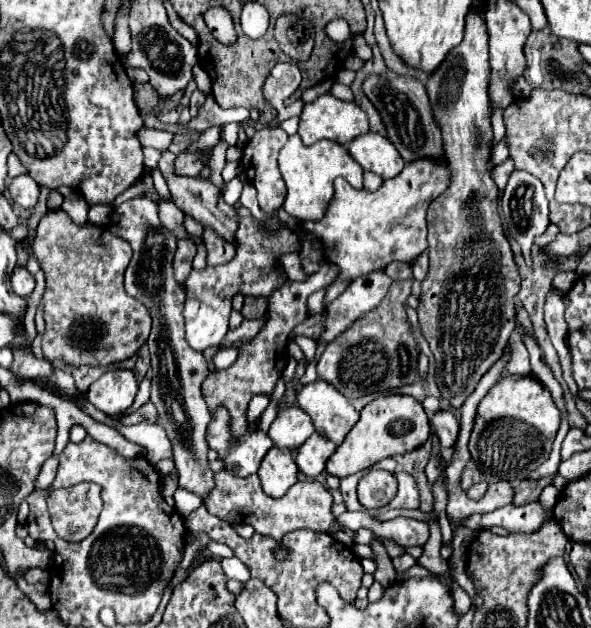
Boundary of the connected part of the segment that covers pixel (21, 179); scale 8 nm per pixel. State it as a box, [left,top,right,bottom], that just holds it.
[10,174,40,208]

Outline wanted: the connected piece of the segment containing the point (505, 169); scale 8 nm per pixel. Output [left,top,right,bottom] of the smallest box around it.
[492,160,514,190]

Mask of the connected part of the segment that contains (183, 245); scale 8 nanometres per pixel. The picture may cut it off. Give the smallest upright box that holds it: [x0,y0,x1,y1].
[172,238,198,286]

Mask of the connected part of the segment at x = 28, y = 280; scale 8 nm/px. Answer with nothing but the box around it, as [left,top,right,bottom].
[10,266,34,296]

